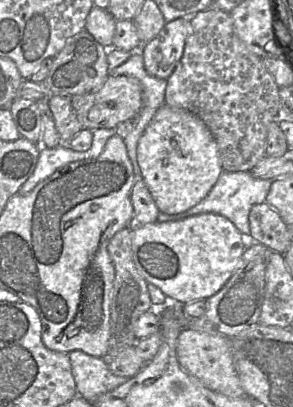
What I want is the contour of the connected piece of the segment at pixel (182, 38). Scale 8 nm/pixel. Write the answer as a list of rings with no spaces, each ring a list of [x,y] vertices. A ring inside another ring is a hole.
[[[189,18],[166,22],[159,34],[136,50],[143,56],[146,71],[167,80],[181,60],[190,34]]]

